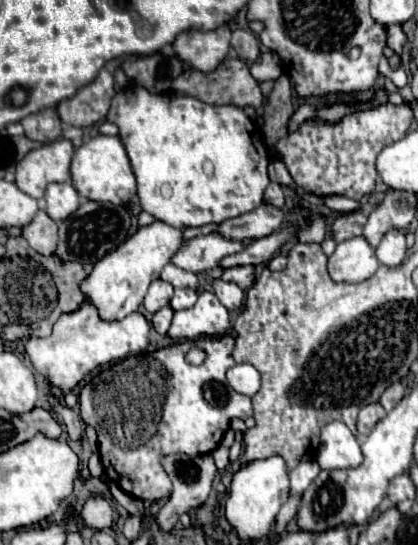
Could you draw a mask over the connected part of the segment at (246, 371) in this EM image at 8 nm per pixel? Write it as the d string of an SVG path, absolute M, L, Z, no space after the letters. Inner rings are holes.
M234 364L226 372L226 378L236 392L246 396L254 396L260 388L260 374L252 364Z

